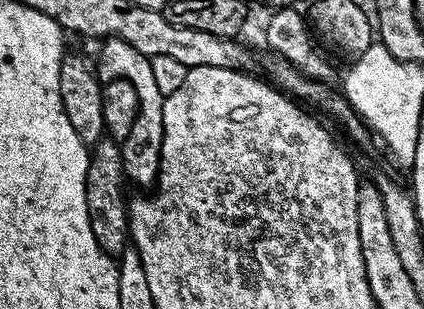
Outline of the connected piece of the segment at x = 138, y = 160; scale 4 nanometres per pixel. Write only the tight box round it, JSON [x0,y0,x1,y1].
[97,38,165,190]

